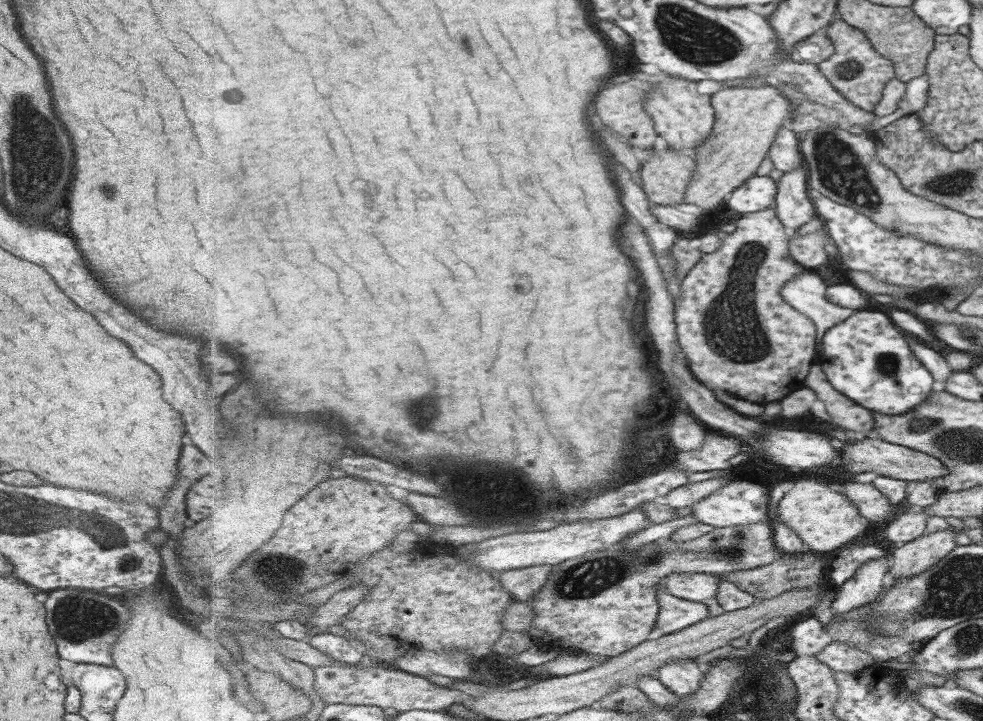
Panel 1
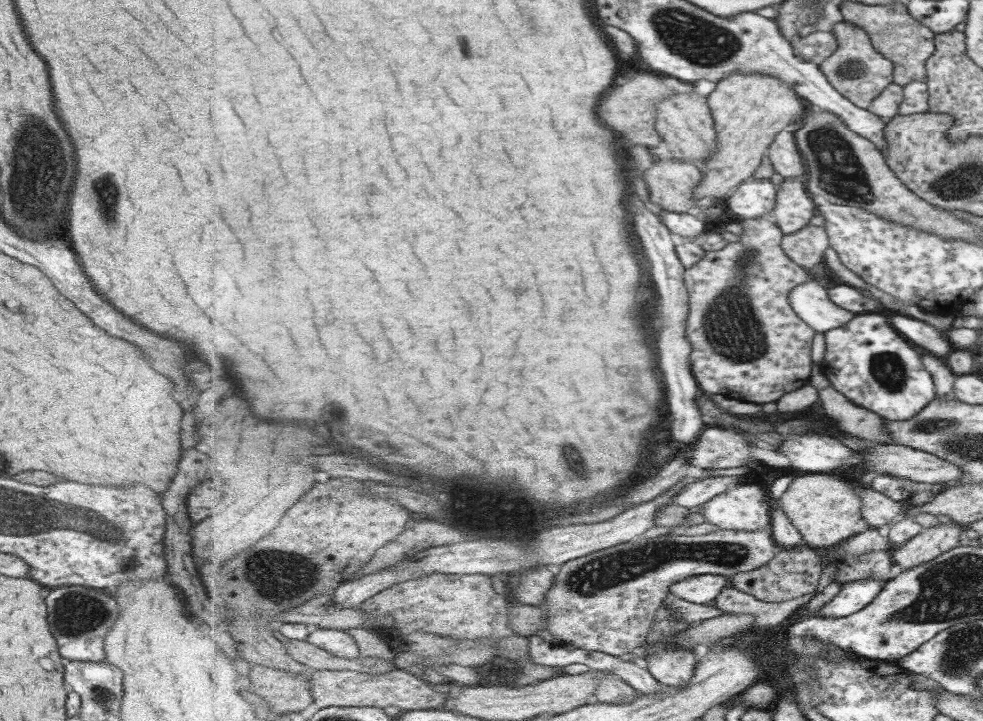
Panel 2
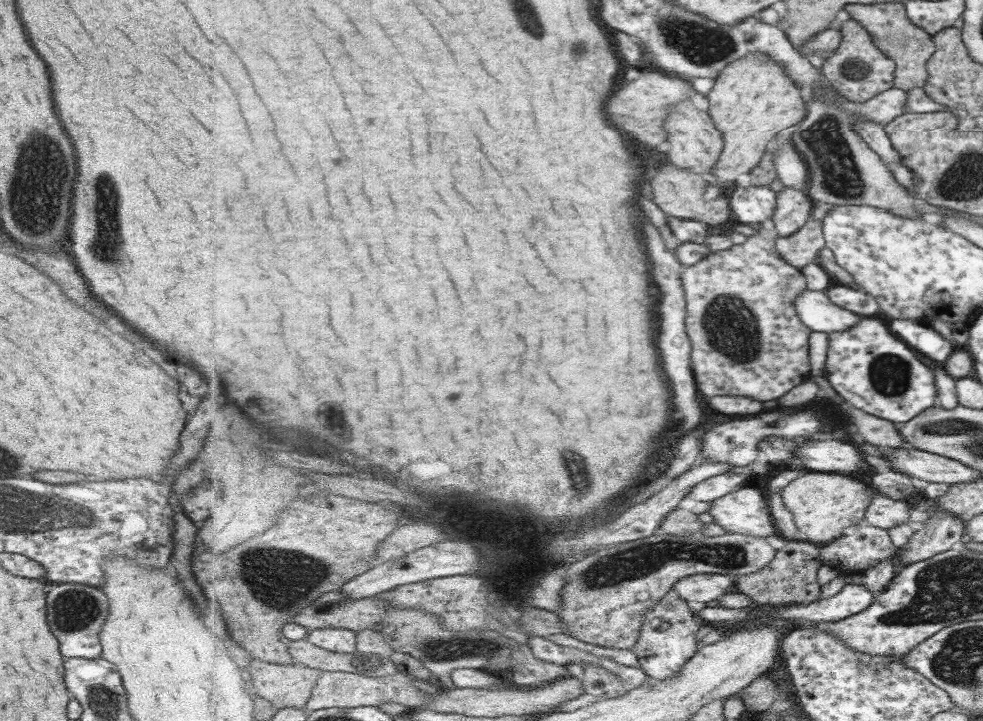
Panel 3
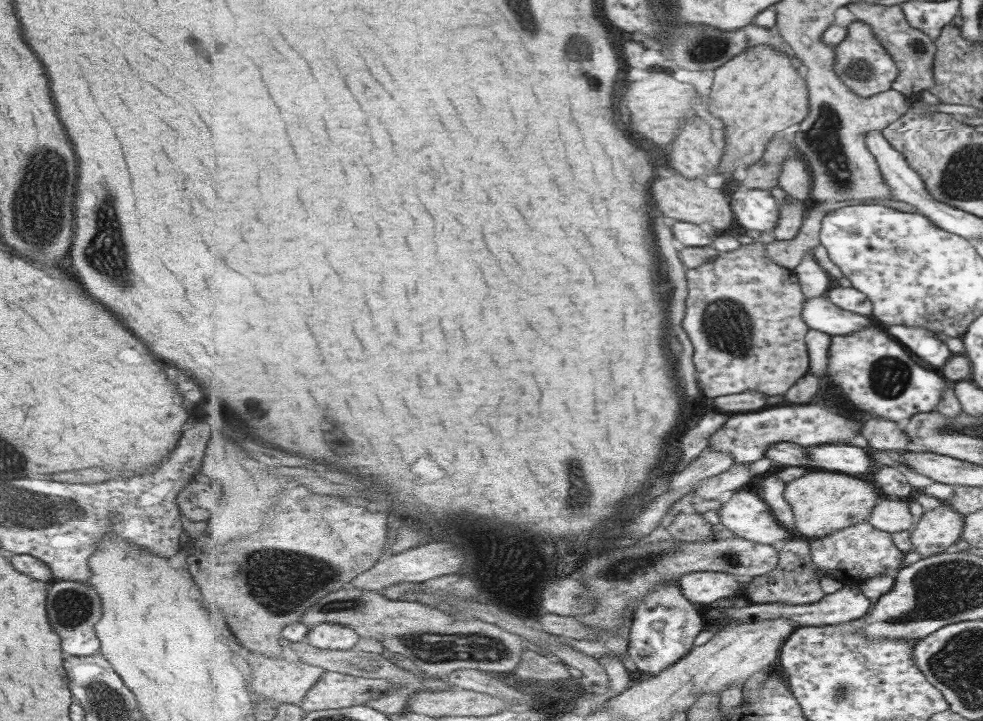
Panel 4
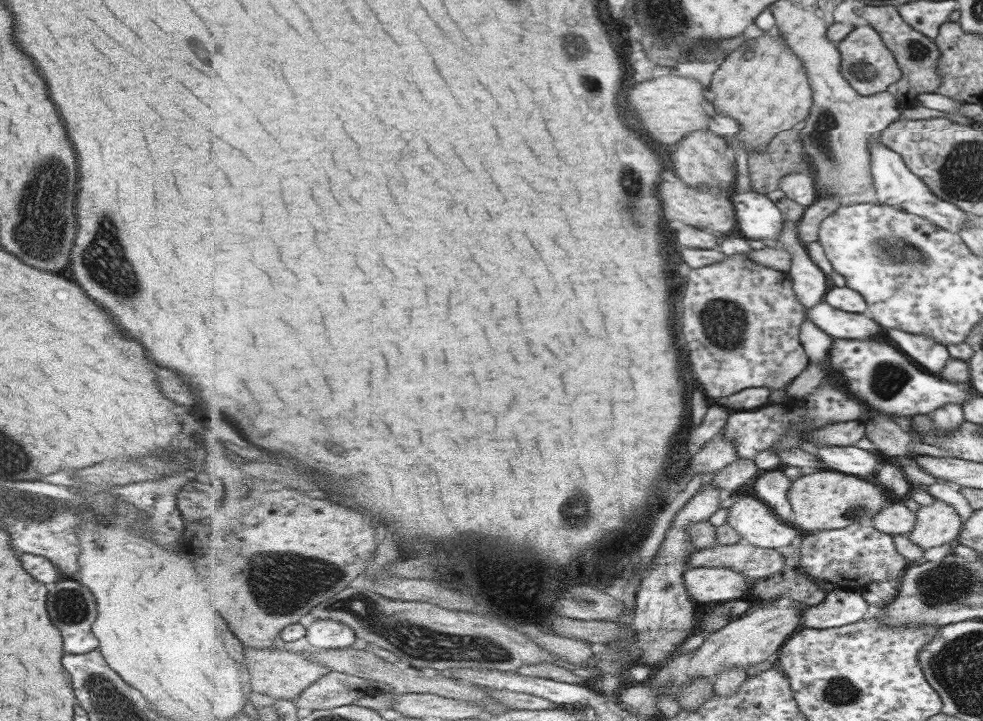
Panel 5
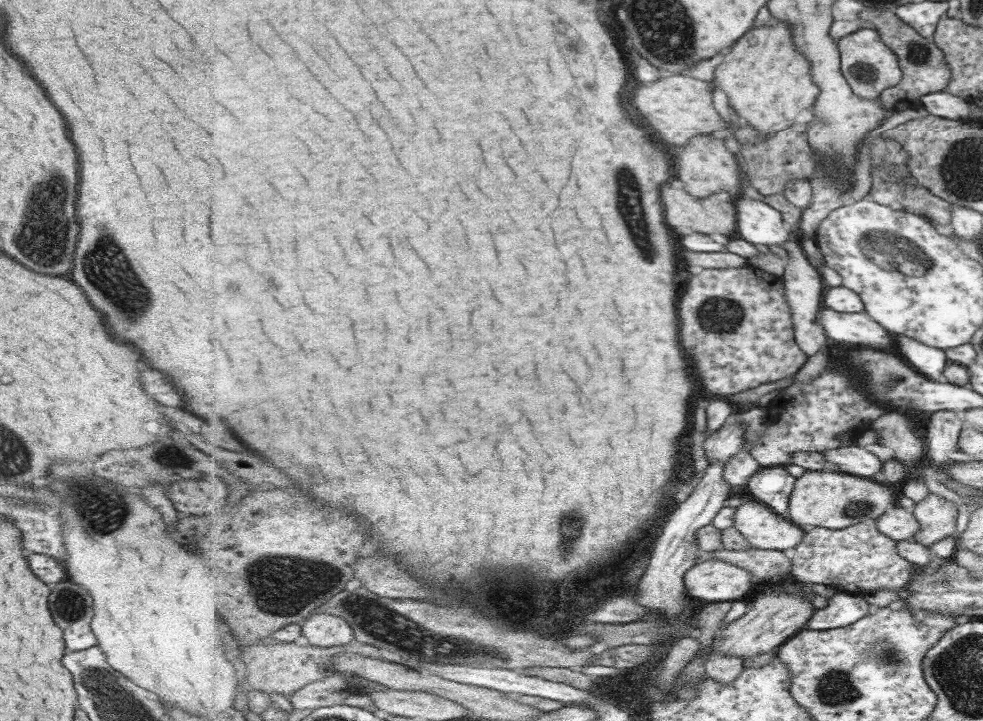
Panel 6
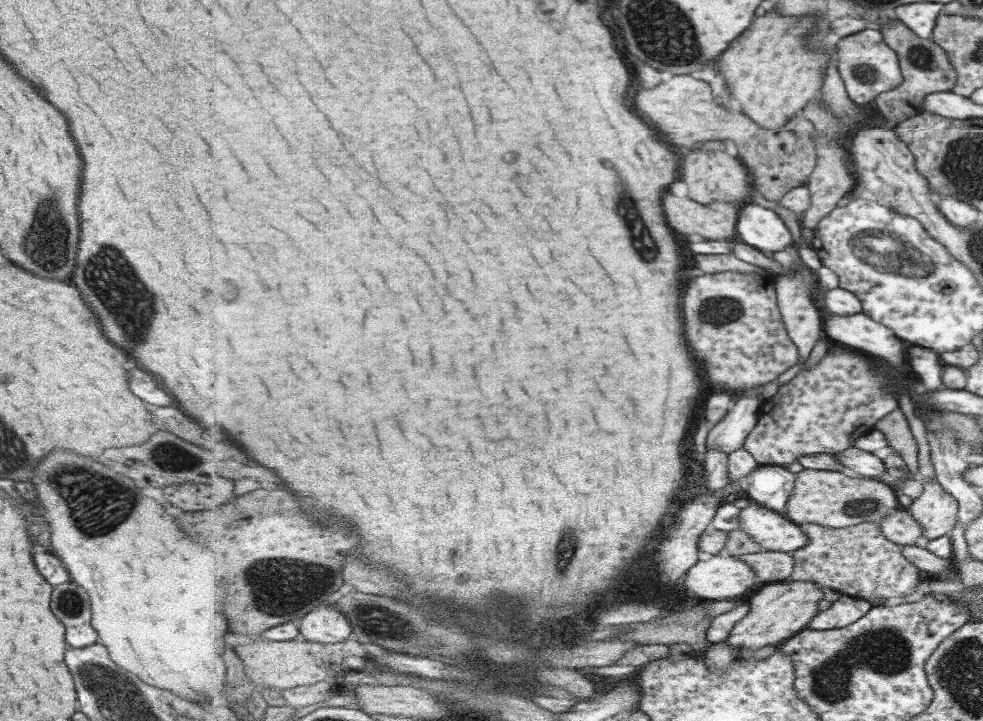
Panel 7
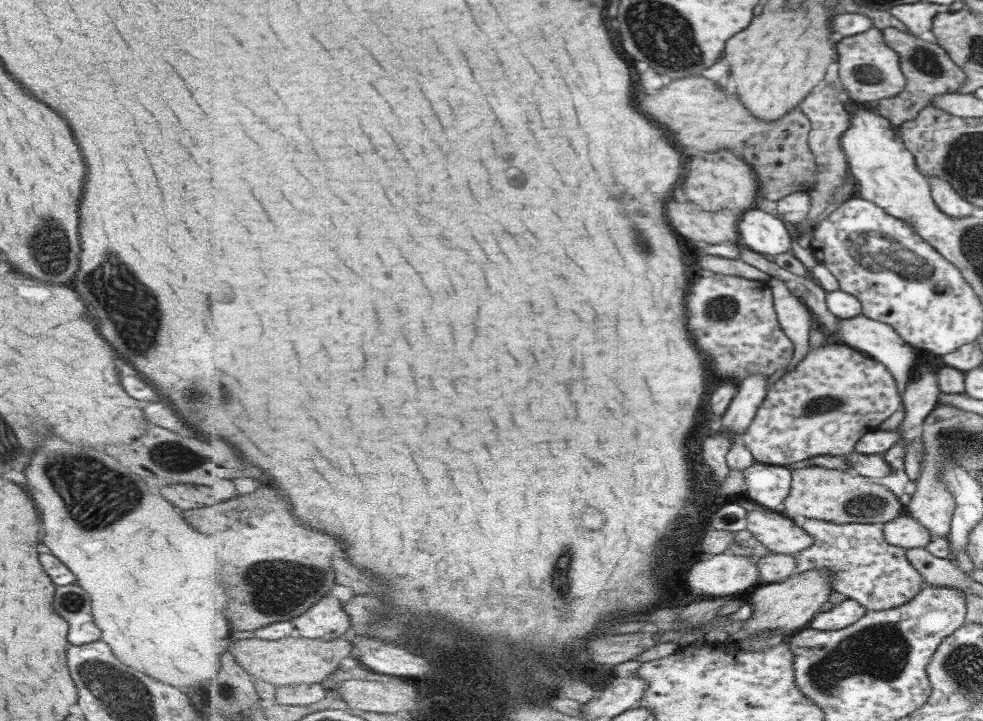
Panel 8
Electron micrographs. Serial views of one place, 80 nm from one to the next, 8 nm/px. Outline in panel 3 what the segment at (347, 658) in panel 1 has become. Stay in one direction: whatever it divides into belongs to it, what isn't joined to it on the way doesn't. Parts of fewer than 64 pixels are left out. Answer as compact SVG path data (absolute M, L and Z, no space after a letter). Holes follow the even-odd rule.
M331 626L311 630L306 640L331 652L351 654L358 650L357 636L355 634L354 630Z

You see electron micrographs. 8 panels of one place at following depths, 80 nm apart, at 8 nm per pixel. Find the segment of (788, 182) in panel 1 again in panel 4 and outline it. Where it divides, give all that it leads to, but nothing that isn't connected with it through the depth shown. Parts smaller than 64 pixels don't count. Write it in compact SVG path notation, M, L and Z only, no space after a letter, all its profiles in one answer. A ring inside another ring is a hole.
M787 194L780 210L780 222L772 233L775 238L792 241L800 233L810 206L805 201Z

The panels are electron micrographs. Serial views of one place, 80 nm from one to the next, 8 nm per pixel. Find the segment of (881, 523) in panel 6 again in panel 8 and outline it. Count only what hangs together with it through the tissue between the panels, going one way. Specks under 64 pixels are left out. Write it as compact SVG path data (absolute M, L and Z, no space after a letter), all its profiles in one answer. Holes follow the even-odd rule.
M907 514L882 523L884 538L893 546L908 550L924 547L934 536Z

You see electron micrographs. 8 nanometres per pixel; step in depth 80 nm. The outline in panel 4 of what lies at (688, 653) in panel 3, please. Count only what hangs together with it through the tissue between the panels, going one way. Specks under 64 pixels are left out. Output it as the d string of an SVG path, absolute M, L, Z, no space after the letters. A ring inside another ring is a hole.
M668 578L660 582L645 597L633 616L627 648L637 670L645 673L647 677L661 674L694 649L695 638L703 632L703 616L697 609L698 605L687 600L683 594L679 578Z

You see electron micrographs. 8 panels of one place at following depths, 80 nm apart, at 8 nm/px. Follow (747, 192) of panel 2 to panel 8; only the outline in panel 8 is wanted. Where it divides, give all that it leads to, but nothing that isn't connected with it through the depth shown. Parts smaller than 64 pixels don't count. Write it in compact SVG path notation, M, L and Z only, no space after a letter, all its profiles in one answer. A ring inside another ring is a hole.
M749 209L739 223L741 243L761 254L777 256L791 252L791 232L785 221L763 210Z

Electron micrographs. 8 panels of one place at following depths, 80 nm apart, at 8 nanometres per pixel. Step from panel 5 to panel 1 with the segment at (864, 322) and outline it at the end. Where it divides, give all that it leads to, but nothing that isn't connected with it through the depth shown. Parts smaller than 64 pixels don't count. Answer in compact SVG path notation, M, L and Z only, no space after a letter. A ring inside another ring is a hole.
M817 270L799 273L782 288L784 299L816 322L819 338L822 339L830 328L852 317L856 311L829 301L827 289L825 280Z

